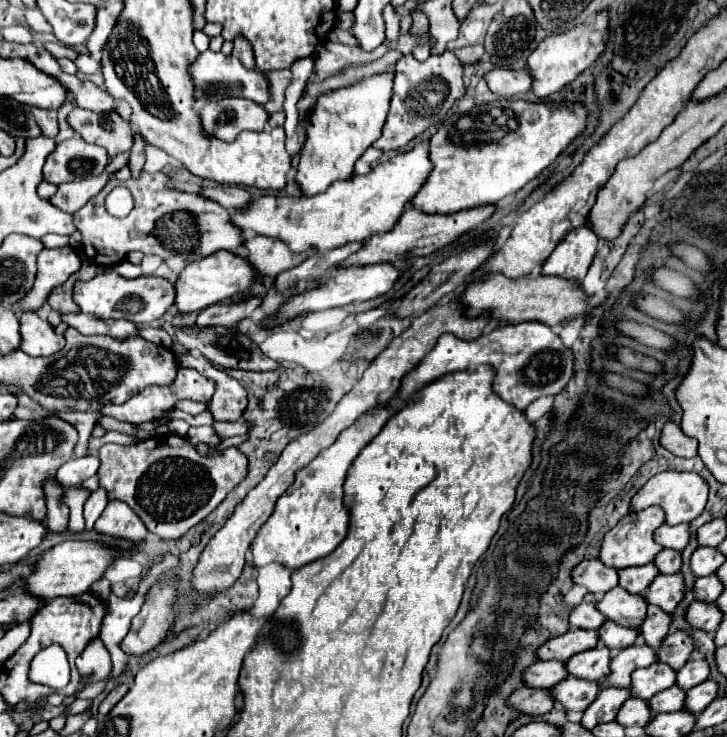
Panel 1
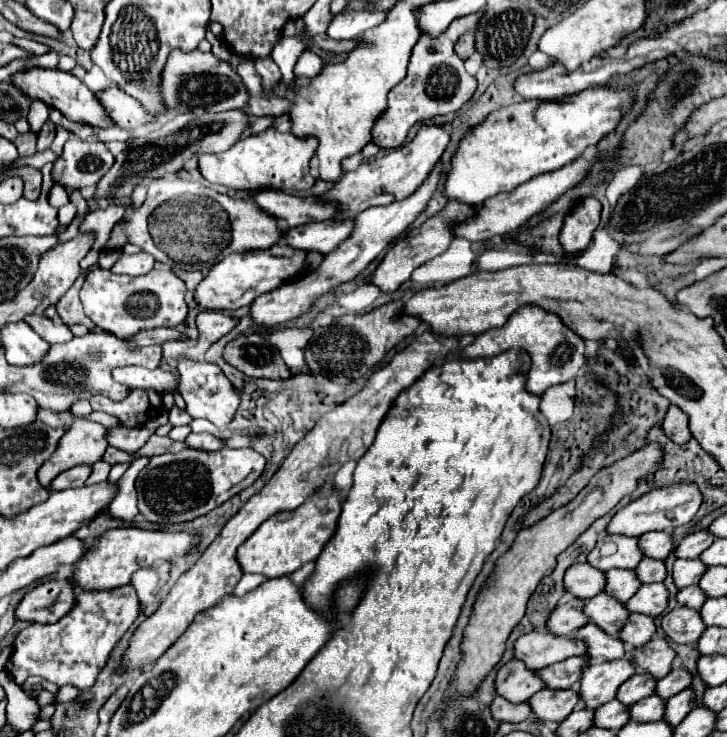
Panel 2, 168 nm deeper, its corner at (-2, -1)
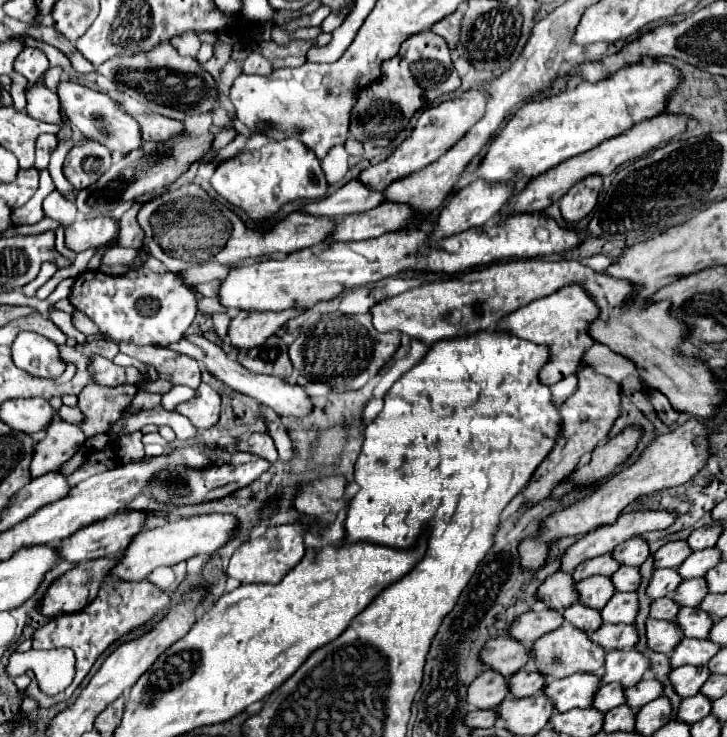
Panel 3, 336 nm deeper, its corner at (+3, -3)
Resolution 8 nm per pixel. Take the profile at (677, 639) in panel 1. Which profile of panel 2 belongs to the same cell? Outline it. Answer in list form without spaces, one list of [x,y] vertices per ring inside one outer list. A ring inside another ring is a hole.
[[[653,638],[645,646],[633,650],[631,662],[641,672],[645,672],[651,678],[659,680],[659,678],[667,676],[667,672],[671,670],[673,658],[675,658],[675,652],[667,644],[667,640],[665,638]]]

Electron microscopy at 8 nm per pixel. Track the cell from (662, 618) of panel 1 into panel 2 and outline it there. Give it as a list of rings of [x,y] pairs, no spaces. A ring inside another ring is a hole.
[[[629,614],[625,626],[619,632],[619,640],[639,648],[639,644],[647,644],[647,640],[651,640],[653,634],[655,634],[655,624],[651,616]]]

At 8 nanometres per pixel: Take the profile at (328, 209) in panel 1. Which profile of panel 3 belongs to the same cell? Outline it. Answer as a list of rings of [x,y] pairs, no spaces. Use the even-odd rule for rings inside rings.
[[[488,84],[482,86],[482,90],[470,90],[466,92],[462,98],[458,100],[448,100],[448,102],[442,102],[442,104],[436,104],[436,106],[430,106],[422,112],[417,120],[417,123],[412,132],[410,138],[406,138],[392,154],[392,158],[376,164],[376,166],[368,166],[366,170],[360,172],[358,180],[368,188],[368,190],[378,190],[378,192],[384,192],[390,182],[396,182],[416,170],[422,170],[424,166],[428,166],[430,162],[438,160],[448,148],[452,148],[460,138],[462,134],[468,132],[468,128],[478,122],[482,118],[482,112],[484,112],[484,104],[486,104],[486,88]]]

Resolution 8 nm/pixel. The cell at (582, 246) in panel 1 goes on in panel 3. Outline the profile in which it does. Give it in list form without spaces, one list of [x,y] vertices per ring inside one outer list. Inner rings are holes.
[[[586,178],[570,188],[558,202],[560,212],[566,222],[578,222],[592,212],[598,200],[598,192],[602,188],[602,178]]]

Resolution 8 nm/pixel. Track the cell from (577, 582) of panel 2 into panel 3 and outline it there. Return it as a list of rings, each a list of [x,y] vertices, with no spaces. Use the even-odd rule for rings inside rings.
[[[556,572],[550,578],[546,578],[546,582],[538,588],[538,598],[560,612],[578,602],[578,590],[574,590],[572,574]]]

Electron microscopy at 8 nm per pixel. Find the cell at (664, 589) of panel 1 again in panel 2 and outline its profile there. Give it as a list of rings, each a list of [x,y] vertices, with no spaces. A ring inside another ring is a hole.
[[[659,582],[659,584],[643,584],[633,598],[629,598],[625,602],[625,608],[629,612],[637,612],[637,614],[645,614],[645,616],[657,616],[667,608],[667,598],[669,592],[667,588]]]

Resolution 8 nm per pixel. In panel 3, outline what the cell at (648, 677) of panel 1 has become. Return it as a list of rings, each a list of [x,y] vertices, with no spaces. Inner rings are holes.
[[[604,684],[596,696],[594,696],[594,708],[598,708],[600,712],[610,712],[612,708],[620,706],[620,704],[626,704],[626,696],[624,696],[624,690],[622,686],[618,684]]]

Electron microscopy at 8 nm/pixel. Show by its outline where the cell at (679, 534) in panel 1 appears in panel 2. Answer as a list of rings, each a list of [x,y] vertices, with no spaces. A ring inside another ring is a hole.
[[[647,532],[639,536],[639,548],[643,556],[663,560],[673,550],[673,540],[669,532]]]

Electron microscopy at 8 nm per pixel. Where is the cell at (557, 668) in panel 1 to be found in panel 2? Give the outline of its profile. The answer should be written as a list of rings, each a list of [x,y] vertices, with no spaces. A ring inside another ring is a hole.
[[[509,660],[497,670],[495,678],[495,694],[509,702],[527,702],[529,696],[543,690],[545,684],[519,660]]]

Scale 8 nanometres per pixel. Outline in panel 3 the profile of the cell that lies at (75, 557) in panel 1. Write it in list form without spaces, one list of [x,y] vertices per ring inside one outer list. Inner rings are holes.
[[[208,514],[208,516],[180,518],[146,532],[138,532],[130,540],[128,548],[118,556],[118,566],[110,570],[110,576],[122,578],[124,582],[138,582],[144,580],[158,566],[174,566],[196,554],[212,554],[216,548],[220,548],[224,542],[230,540],[234,526],[236,518],[228,514]]]

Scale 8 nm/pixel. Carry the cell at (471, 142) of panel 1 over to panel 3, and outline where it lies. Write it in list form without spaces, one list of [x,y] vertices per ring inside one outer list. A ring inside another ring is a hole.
[[[640,62],[622,68],[596,84],[580,82],[574,90],[542,100],[530,100],[508,120],[508,126],[494,134],[488,154],[480,160],[476,178],[486,178],[486,182],[506,182],[514,170],[526,174],[526,178],[536,178],[548,168],[630,130],[640,120],[658,116],[678,80],[678,68],[672,68],[670,64]]]

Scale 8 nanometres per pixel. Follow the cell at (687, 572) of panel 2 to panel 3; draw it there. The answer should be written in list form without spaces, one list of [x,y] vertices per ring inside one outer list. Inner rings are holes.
[[[660,568],[654,570],[652,580],[648,584],[648,596],[652,600],[662,598],[662,596],[672,596],[674,590],[682,584],[682,576],[674,568]]]

